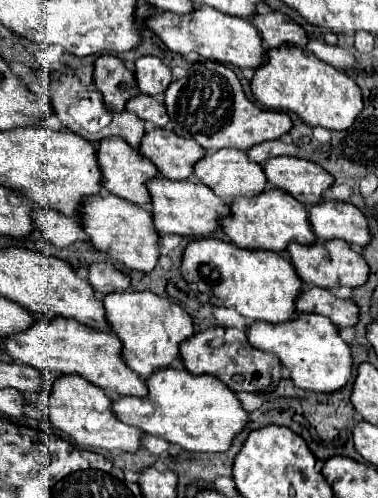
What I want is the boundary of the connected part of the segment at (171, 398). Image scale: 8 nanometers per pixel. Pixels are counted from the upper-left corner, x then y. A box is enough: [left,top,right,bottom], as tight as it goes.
[114,368,250,452]

